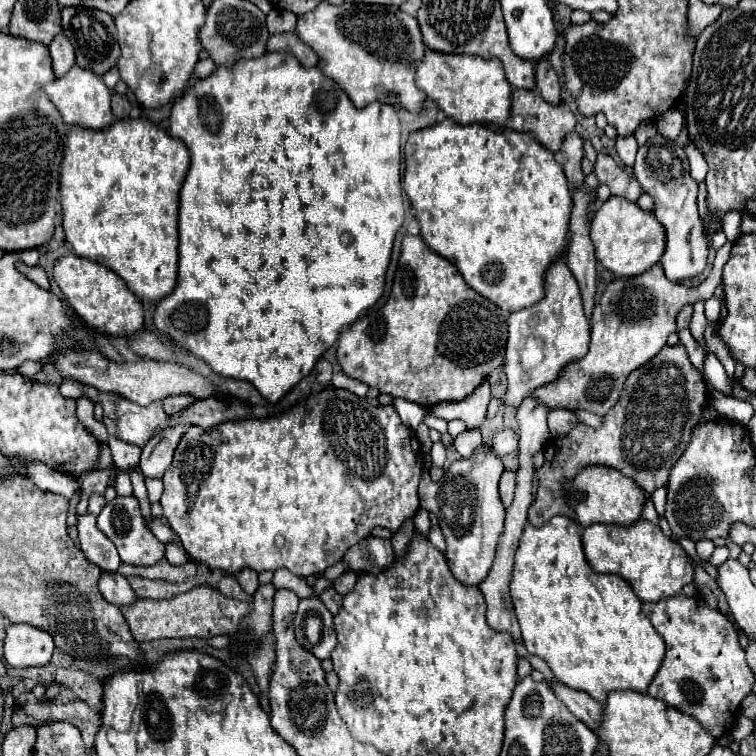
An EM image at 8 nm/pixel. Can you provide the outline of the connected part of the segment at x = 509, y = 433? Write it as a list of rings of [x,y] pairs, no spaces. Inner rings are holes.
[[[511,429],[501,430],[490,442],[496,454],[512,454],[518,452],[519,436]]]

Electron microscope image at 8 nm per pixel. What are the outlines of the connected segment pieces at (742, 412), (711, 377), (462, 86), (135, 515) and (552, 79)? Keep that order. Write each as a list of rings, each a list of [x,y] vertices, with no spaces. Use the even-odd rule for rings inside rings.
[[[712,392],[710,404],[712,404],[724,418],[742,422],[744,426],[746,426],[746,424],[750,422],[750,418],[754,416],[754,408],[752,408],[752,404],[750,404],[750,402],[742,402],[742,400],[738,400],[738,398],[734,398],[734,396],[730,398],[730,396]]]
[[[708,354],[706,356],[706,360],[704,360],[704,376],[706,376],[706,380],[708,380],[708,384],[714,388],[714,390],[720,390],[720,392],[724,392],[724,394],[730,394],[730,388],[726,388],[726,384],[728,384],[728,376],[726,376],[726,372],[724,372],[724,366],[722,366],[722,362],[716,358],[716,354]]]
[[[426,48],[424,58],[416,62],[416,86],[426,94],[428,100],[436,102],[448,118],[462,126],[474,122],[504,126],[510,116],[512,86],[508,84],[502,62],[498,60],[466,54],[444,54]]]
[[[116,496],[112,502],[108,502],[98,514],[98,528],[114,542],[120,552],[120,560],[126,564],[152,566],[164,558],[164,544],[148,528],[134,496]]]
[[[542,58],[542,60],[536,62],[536,90],[548,102],[560,102],[562,86],[560,86],[558,74],[554,72],[552,64],[548,62],[548,58]]]

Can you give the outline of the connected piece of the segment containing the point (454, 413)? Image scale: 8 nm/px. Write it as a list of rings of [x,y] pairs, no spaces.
[[[484,380],[472,394],[460,402],[440,402],[432,406],[432,414],[444,420],[464,420],[468,428],[478,428],[486,420],[490,402],[490,384]]]

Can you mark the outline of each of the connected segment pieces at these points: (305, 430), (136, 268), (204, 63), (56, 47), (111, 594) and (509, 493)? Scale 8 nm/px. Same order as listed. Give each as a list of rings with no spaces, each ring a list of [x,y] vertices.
[[[328,386],[320,390],[318,394],[310,394],[304,404],[296,404],[290,408],[290,412],[274,418],[246,418],[246,420],[234,420],[234,422],[224,422],[218,424],[210,430],[190,426],[188,432],[180,438],[180,444],[176,446],[174,460],[170,468],[164,474],[164,494],[160,498],[164,518],[168,520],[170,528],[178,534],[180,544],[188,550],[190,558],[196,562],[206,562],[212,570],[220,568],[224,572],[236,574],[242,568],[252,568],[256,572],[262,570],[276,570],[276,568],[288,568],[292,574],[308,578],[312,574],[322,574],[328,566],[334,566],[336,562],[342,560],[342,554],[358,544],[362,538],[370,536],[370,532],[376,526],[388,528],[388,530],[398,530],[400,524],[414,516],[418,510],[418,480],[422,476],[424,460],[422,460],[422,450],[416,440],[416,434],[412,430],[406,430],[402,426],[398,412],[394,406],[380,406],[372,404],[366,398],[360,398],[348,390],[340,390],[334,386]]]
[[[144,118],[114,120],[106,130],[88,130],[82,126],[72,126],[68,132],[64,158],[62,158],[62,166],[60,166],[60,204],[62,204],[62,212],[64,212],[62,226],[64,226],[66,242],[72,246],[74,254],[88,258],[92,262],[98,262],[98,264],[110,268],[112,272],[116,272],[126,282],[128,290],[134,296],[138,296],[140,300],[158,302],[166,294],[170,294],[176,286],[176,272],[178,272],[176,270],[178,268],[178,192],[180,192],[180,186],[184,182],[188,164],[190,164],[188,148],[178,138],[168,136],[164,130],[160,130],[156,124],[152,124]]]
[[[202,58],[198,64],[196,64],[196,70],[194,70],[194,74],[196,74],[196,78],[206,78],[206,76],[210,76],[212,74],[212,70],[214,70],[216,66],[214,66],[214,62],[210,62],[210,58]]]
[[[62,32],[50,42],[48,48],[50,48],[50,56],[52,56],[54,74],[56,74],[56,78],[60,78],[74,66],[74,48]]]
[[[102,572],[100,580],[98,580],[98,586],[100,586],[102,596],[108,602],[114,602],[116,606],[130,604],[130,602],[136,600],[136,594],[130,588],[128,580],[122,574],[118,574],[118,572]]]
[[[504,470],[502,478],[500,478],[500,498],[502,498],[504,506],[512,504],[514,490],[516,490],[516,472],[514,470]]]

